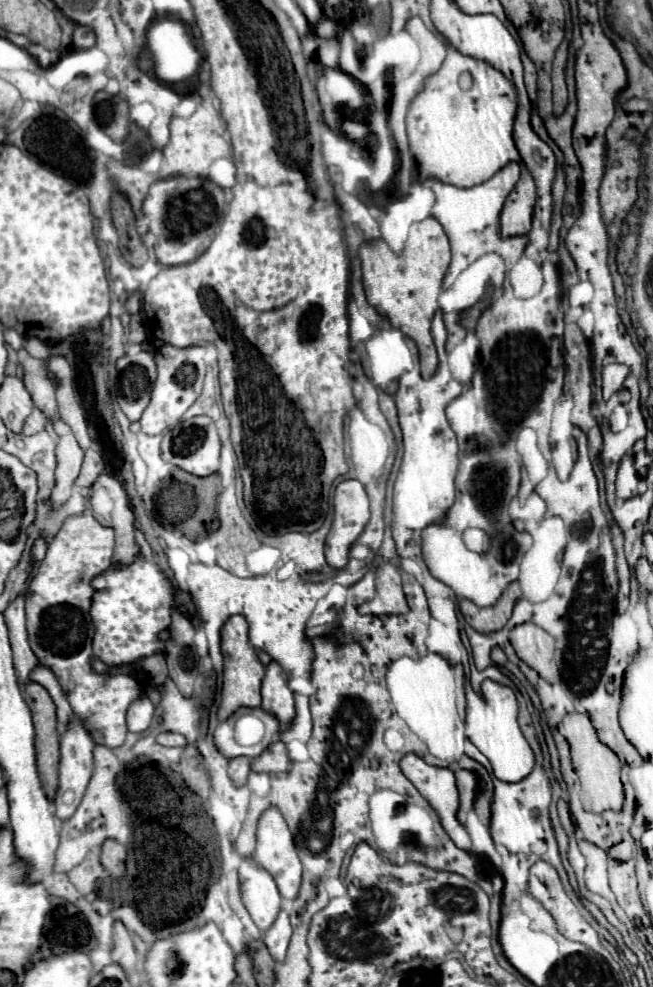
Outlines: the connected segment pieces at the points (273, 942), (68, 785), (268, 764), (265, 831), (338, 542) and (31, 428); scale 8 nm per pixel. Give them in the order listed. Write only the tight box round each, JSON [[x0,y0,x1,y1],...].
[[265,913,291,963],[53,719,95,821],[251,741,291,773],[255,807,301,899],[325,481,369,569],[23,407,47,435]]

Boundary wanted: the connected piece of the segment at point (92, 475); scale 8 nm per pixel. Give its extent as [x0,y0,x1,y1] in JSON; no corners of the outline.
[75,449,103,487]

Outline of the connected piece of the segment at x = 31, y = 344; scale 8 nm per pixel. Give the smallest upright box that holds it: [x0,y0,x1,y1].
[23,337,49,359]

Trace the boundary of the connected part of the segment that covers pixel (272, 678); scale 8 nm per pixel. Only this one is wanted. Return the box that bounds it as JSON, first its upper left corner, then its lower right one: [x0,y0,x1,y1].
[261,661,295,731]

